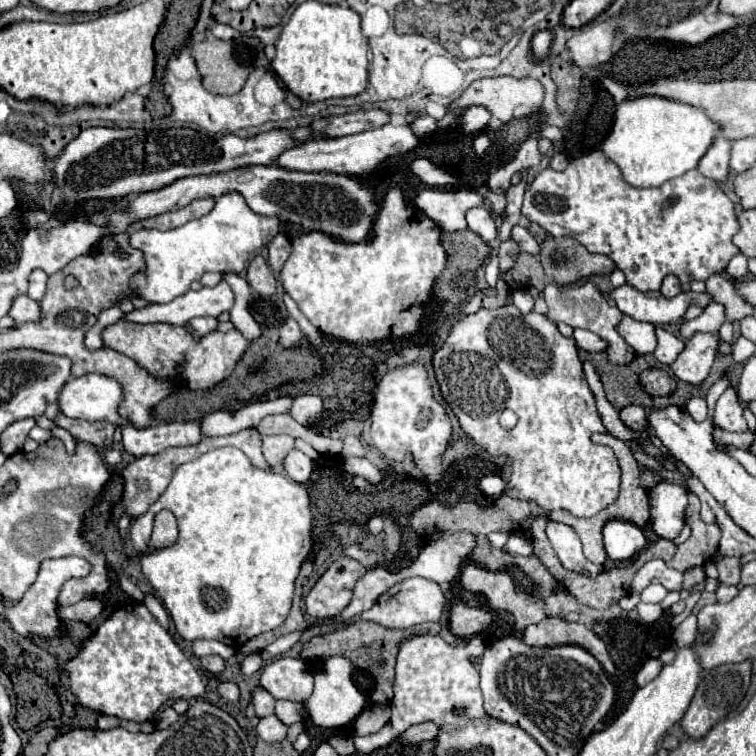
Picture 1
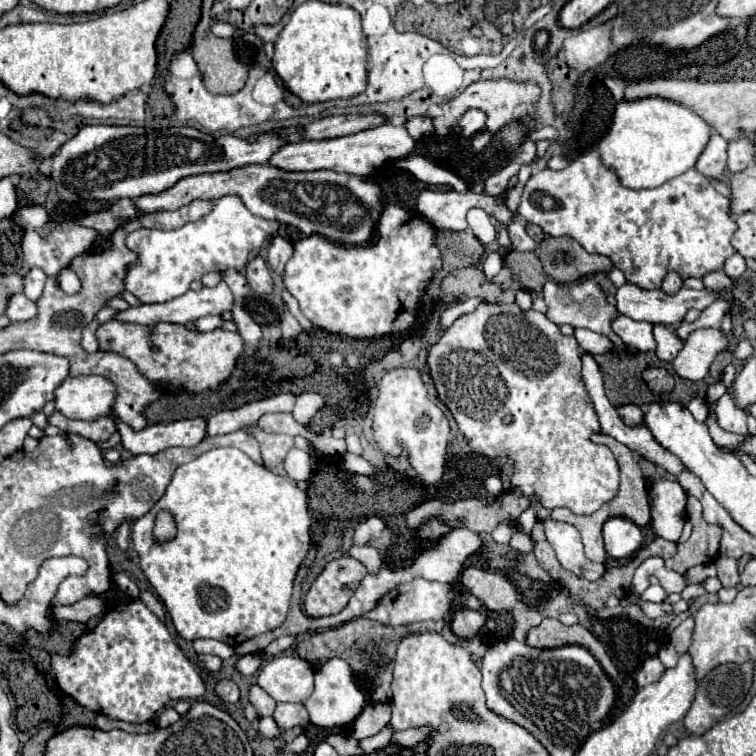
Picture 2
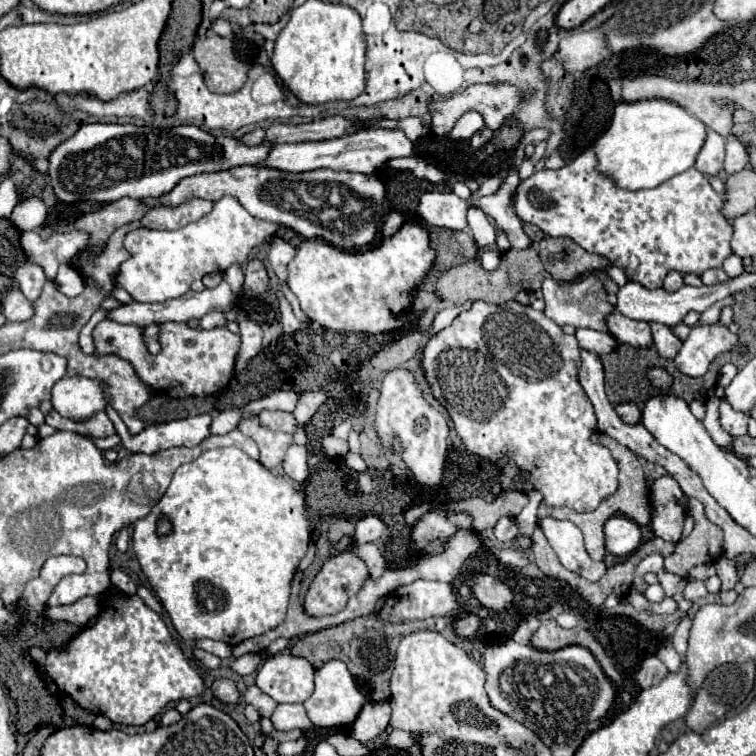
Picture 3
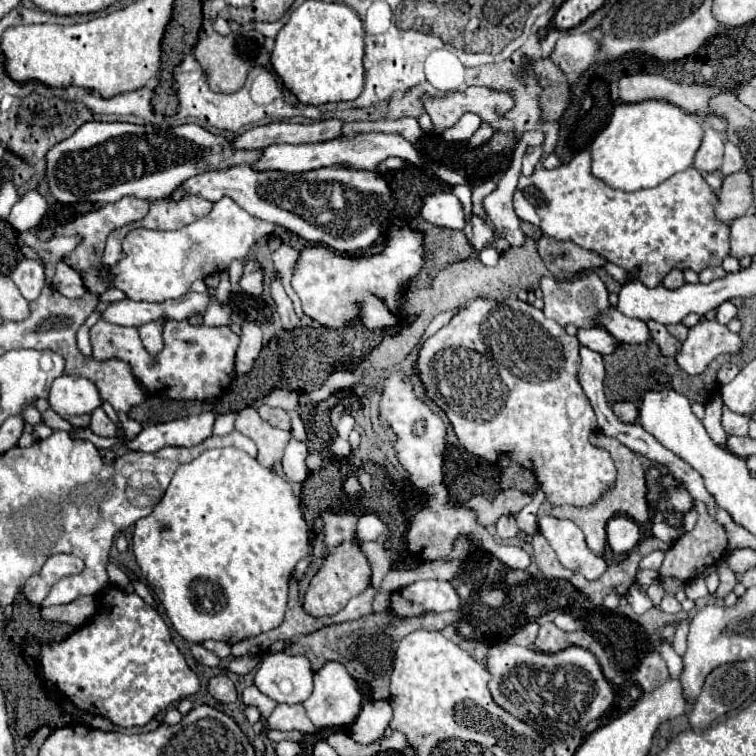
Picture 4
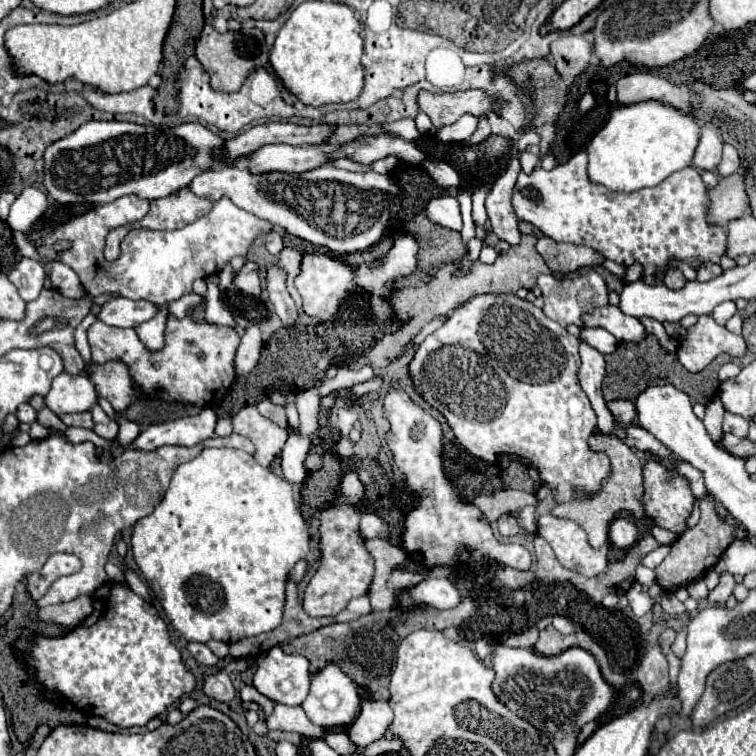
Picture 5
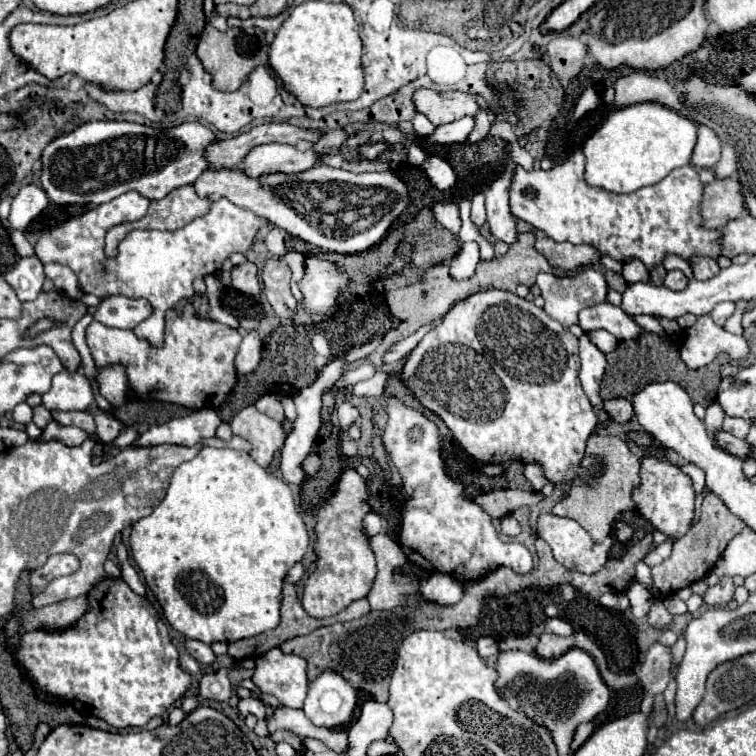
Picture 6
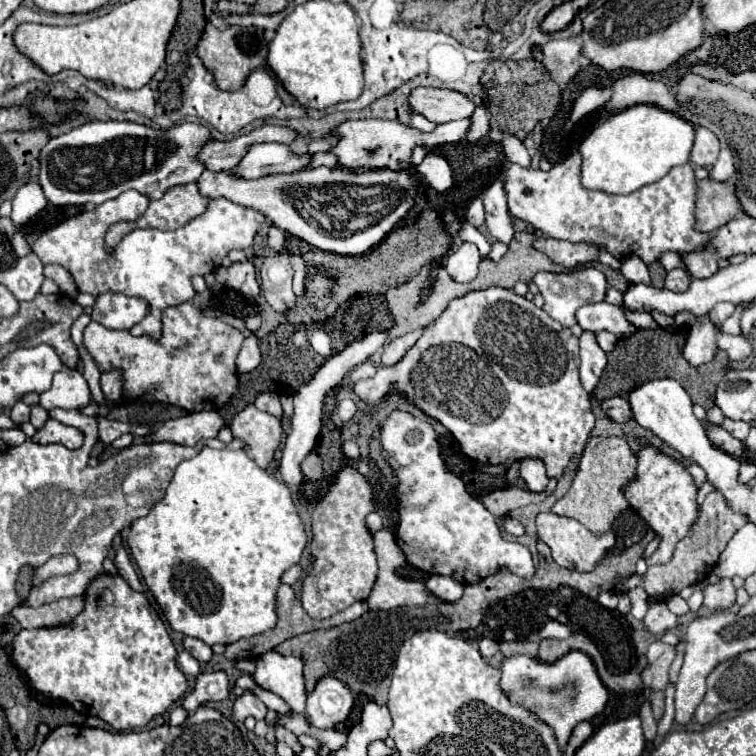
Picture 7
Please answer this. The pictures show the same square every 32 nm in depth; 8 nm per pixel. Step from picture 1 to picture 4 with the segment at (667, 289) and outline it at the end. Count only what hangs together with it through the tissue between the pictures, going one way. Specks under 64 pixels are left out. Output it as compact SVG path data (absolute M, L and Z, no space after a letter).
M672 270L672 272L668 272L668 276L662 280L662 284L664 284L666 288L670 288L670 290L676 290L676 288L684 286L686 280L684 280L684 274L682 274L680 270Z

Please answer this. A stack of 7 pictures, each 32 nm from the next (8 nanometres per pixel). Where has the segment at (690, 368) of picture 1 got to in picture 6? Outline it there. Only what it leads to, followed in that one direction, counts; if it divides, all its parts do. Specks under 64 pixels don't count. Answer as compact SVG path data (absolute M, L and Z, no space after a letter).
M700 316L698 322L688 328L680 356L688 364L688 368L696 370L710 364L718 352L726 352L728 356L732 356L732 360L742 360L748 356L750 346L744 336L734 336L716 326L710 316Z

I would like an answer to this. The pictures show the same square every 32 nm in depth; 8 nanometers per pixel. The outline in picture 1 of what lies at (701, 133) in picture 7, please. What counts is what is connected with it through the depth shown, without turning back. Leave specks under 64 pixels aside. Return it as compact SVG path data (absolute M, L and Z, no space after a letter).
M718 136L712 142L712 148L700 158L698 172L704 174L710 180L726 182L728 178L728 158L730 158L730 142L722 136Z

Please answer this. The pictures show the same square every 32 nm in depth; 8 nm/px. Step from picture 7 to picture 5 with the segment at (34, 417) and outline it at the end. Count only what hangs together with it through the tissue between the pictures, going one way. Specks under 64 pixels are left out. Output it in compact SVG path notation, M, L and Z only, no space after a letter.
M42 408L42 410L38 410L38 420L36 420L38 424L42 424L42 426L52 426L52 428L56 428L56 430L64 430L66 426L60 422L60 418L52 412L52 410L48 410L48 408Z

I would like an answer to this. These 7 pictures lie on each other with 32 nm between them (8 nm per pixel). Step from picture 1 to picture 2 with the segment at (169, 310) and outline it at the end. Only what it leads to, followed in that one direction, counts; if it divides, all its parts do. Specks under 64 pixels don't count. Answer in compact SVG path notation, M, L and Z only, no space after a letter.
M222 280L214 288L202 288L200 292L188 290L184 296L178 296L174 300L162 302L162 304L140 304L140 306L130 306L128 310L120 310L116 314L116 320L120 322L134 322L134 324L144 324L144 326L154 326L158 322L172 322L172 324L186 324L192 320L198 320L206 314L222 314L226 310L232 310L234 296L228 288L228 284Z

